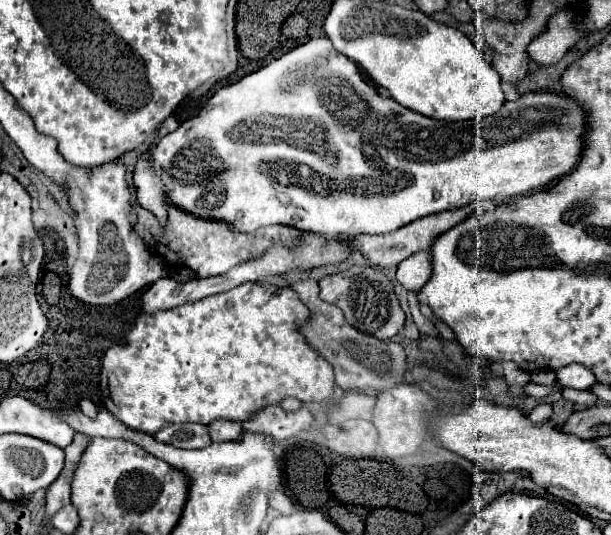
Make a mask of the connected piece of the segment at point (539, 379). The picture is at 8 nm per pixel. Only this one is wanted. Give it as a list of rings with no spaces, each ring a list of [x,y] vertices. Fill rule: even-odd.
[[[541,371],[541,373],[533,373],[531,381],[537,385],[553,385],[557,383],[557,377],[555,377],[555,371]]]

